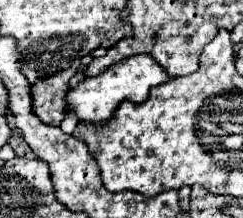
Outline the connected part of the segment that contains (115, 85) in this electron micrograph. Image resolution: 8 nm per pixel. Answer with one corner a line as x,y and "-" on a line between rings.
149,54
131,56
125,62
119,62
119,64
111,66
111,70
105,70
95,78
81,80
75,88
71,88
67,92
65,104
67,104
67,110
73,112
79,122
101,126
103,122
107,122
111,118
111,114
117,110
117,106
123,100
129,100
133,104
141,104
149,96
149,88
159,86
167,80
169,80
167,72
159,64
155,64
155,60

